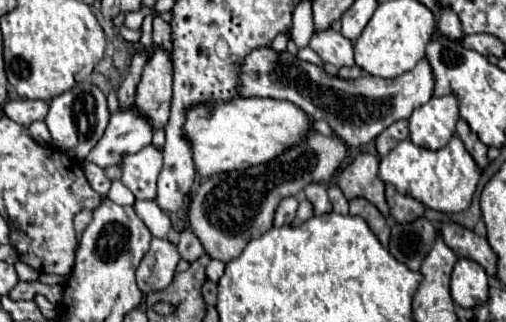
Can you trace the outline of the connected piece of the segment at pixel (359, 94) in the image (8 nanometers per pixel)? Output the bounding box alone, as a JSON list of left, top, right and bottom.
[239,45,435,147]

